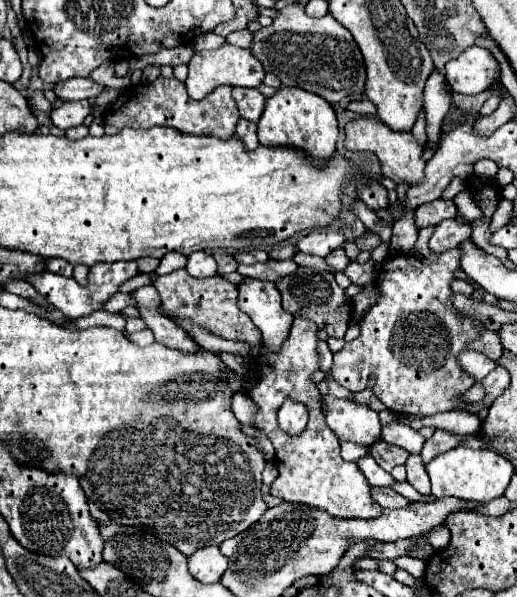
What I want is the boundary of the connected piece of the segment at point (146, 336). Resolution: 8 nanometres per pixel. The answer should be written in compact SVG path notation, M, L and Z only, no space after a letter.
M149 329L137 331L137 333L127 333L127 331L123 331L123 333L125 333L125 337L127 337L131 343L135 343L135 345L139 345L139 347L145 347L145 345L153 343L153 333L151 333Z

